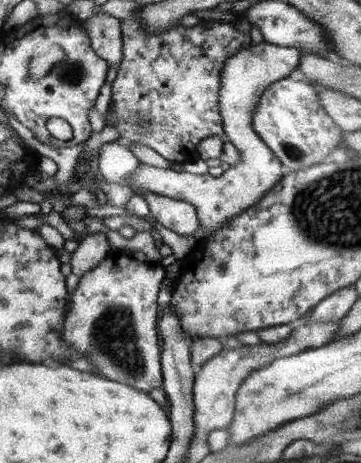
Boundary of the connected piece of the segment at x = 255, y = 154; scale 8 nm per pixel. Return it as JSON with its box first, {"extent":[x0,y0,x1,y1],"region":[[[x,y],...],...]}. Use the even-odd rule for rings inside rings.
{"extent":[127,41,304,241],"region":[[[266,41],[260,44],[243,46],[231,51],[222,68],[218,104],[225,132],[225,139],[236,146],[240,152],[238,163],[219,177],[209,178],[207,174],[198,175],[189,172],[179,172],[172,169],[156,168],[141,163],[136,171],[127,177],[130,183],[139,190],[151,191],[176,200],[181,200],[196,208],[199,227],[204,230],[201,241],[218,231],[229,219],[239,213],[246,212],[250,206],[260,202],[264,195],[282,179],[282,162],[274,152],[262,143],[262,139],[254,133],[252,127],[253,111],[258,106],[262,92],[270,84],[278,82],[298,68],[298,63],[304,53],[293,47],[272,45]]]}

